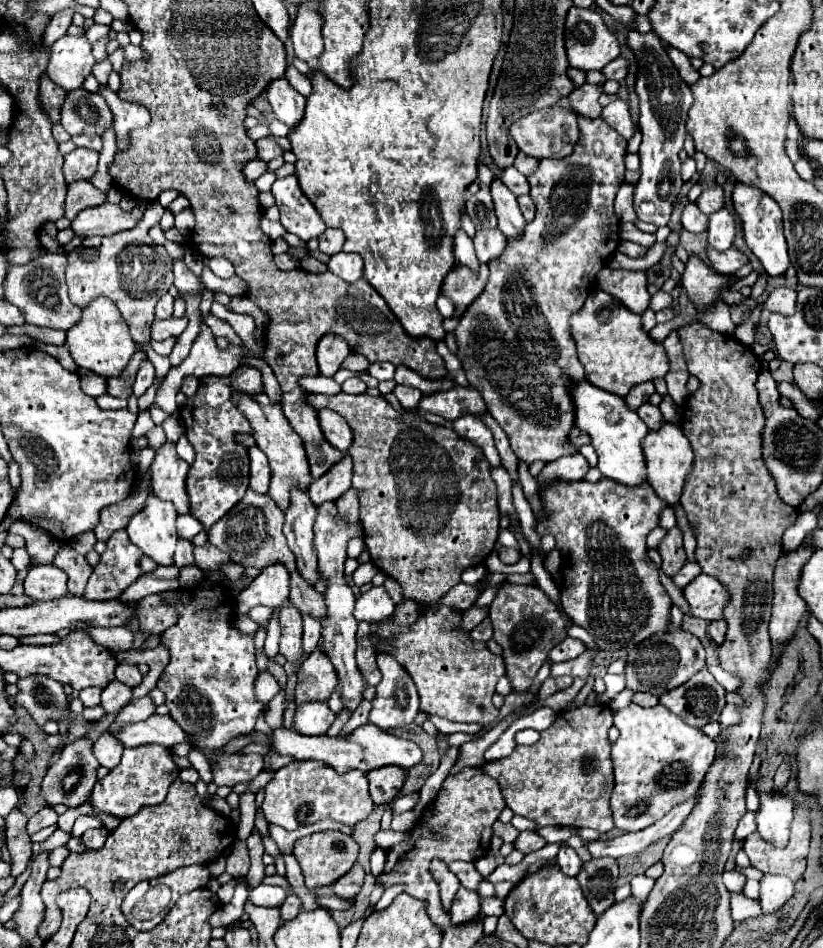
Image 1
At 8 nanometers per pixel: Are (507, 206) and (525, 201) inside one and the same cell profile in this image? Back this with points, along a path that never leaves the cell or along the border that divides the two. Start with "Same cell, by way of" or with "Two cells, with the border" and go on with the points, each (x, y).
Two cells, with the border (517, 197), (520, 210), (522, 211), (523, 217), (526, 219), (527, 223)

